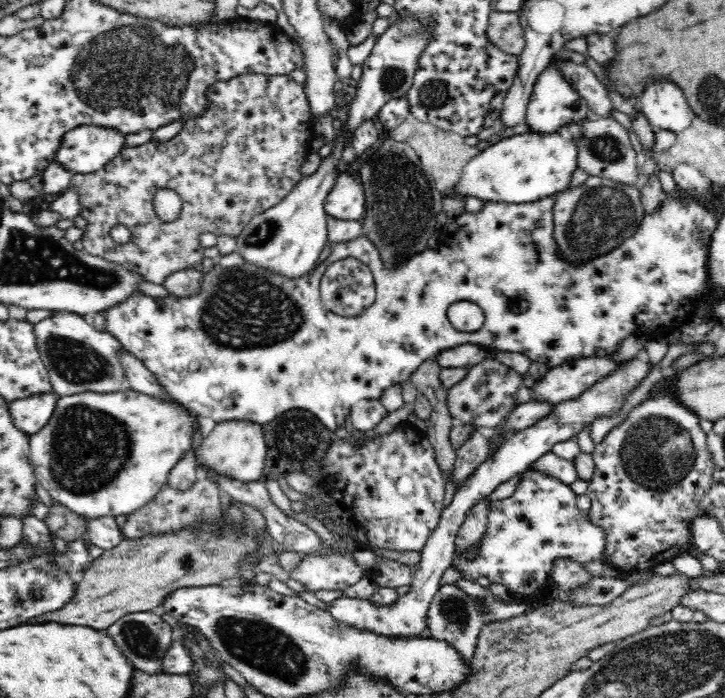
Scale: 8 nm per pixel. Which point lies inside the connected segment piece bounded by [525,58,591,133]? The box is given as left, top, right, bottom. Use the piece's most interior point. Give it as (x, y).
(554, 104)

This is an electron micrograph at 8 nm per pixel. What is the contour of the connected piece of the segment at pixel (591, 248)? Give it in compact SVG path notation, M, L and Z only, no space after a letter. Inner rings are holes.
M589 176L584 184L555 195L552 236L557 256L571 264L582 264L610 252L630 238L646 216L640 203L641 186L628 186L610 179Z

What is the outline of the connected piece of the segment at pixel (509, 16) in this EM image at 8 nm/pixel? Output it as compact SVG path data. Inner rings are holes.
M491 11L486 35L490 42L506 52L520 56L525 48L525 29L520 11Z

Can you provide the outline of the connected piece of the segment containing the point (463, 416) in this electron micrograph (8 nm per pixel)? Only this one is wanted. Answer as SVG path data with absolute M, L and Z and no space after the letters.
M485 358L480 364L468 368L466 378L447 392L447 405L455 423L475 424L486 432L494 429L515 407L516 394L523 384L523 377L495 358Z

